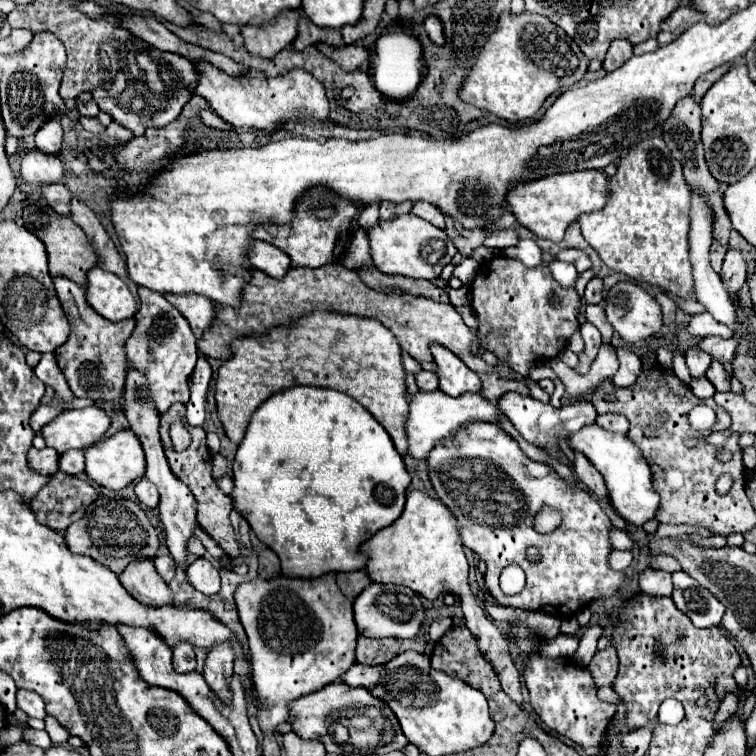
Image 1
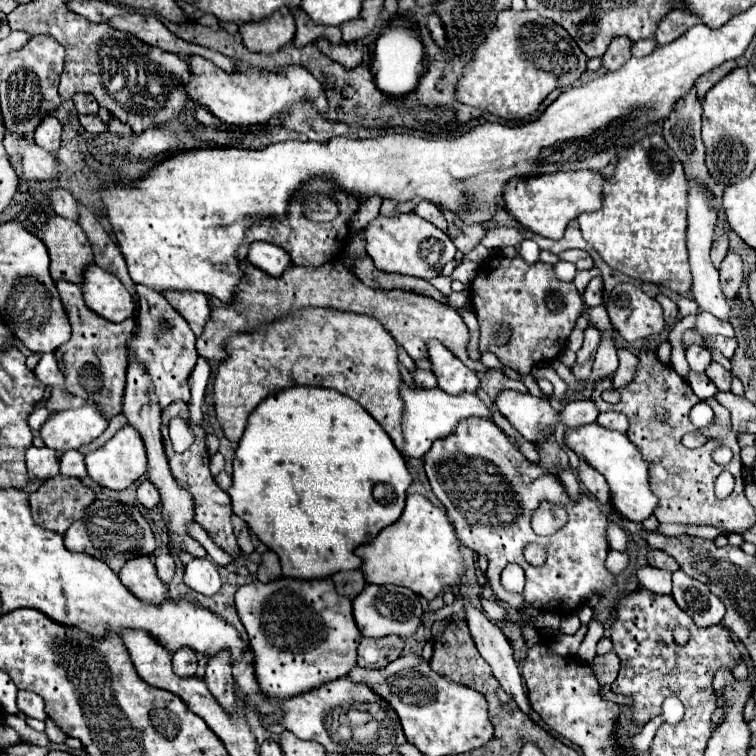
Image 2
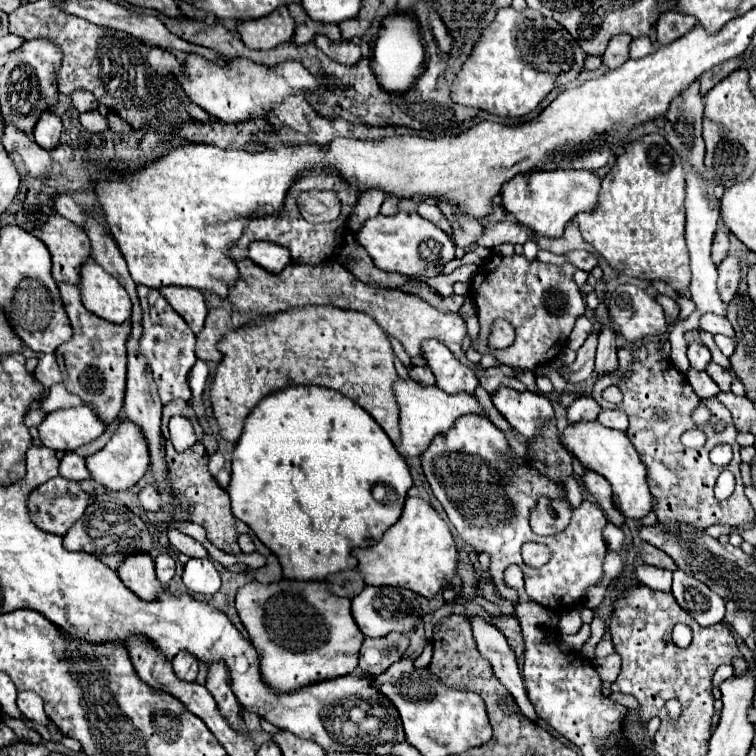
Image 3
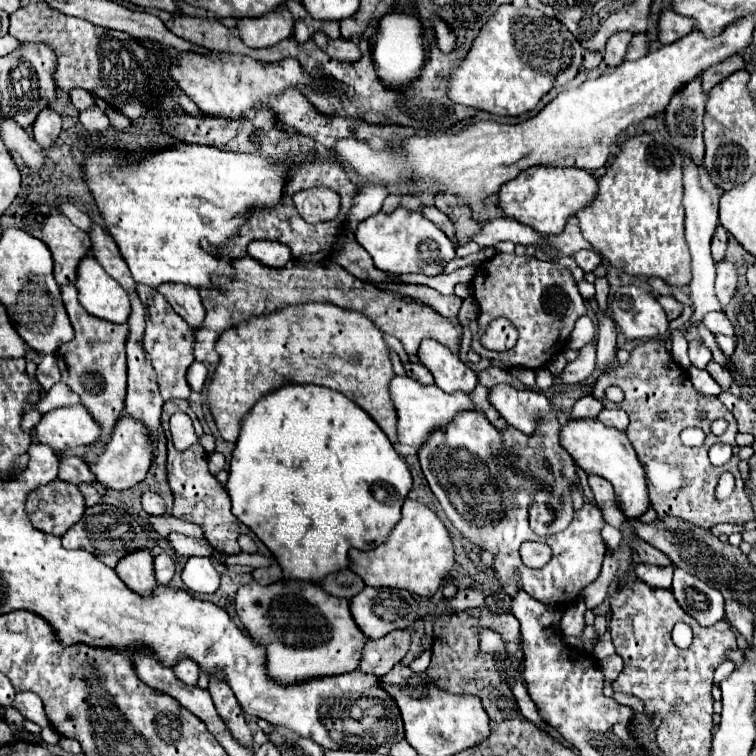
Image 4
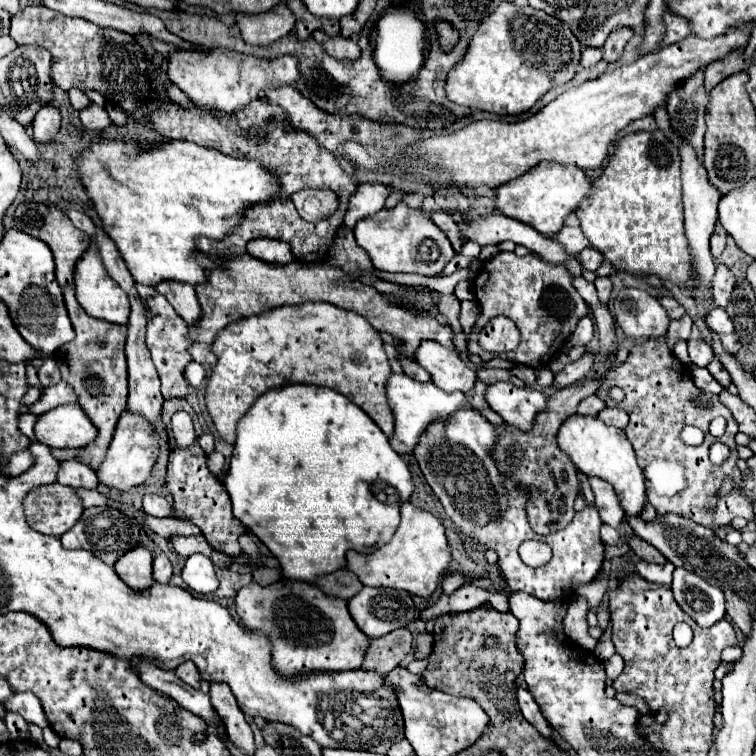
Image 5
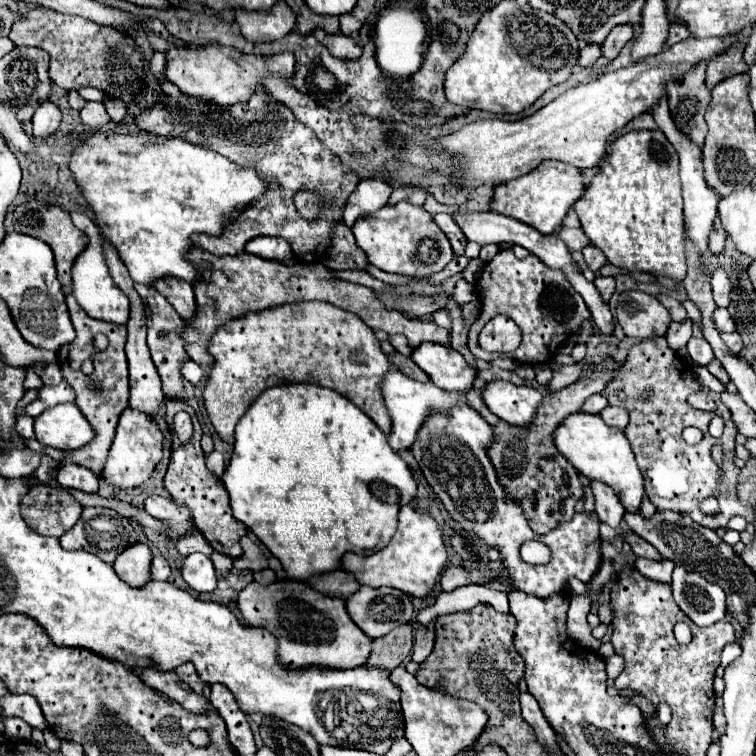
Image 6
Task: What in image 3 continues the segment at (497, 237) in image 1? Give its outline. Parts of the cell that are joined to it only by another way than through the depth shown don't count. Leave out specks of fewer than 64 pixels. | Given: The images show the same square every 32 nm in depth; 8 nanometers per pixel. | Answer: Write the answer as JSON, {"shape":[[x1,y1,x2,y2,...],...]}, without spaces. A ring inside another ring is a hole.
{"shape":[[502,220,496,224,490,224,484,228,484,234,476,240,476,244,484,248,496,248,498,244,510,242,510,244,526,244,528,240,534,240,534,232,514,220]]}

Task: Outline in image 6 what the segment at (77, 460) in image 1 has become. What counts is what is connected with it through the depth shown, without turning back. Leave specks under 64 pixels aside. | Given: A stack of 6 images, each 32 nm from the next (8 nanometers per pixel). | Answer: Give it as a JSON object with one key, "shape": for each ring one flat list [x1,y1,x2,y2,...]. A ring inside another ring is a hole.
{"shape":[[68,464,68,466,62,466,58,470,56,478,58,478,60,486,64,486,64,488,76,488,76,490,82,490,86,494,98,492,98,476,88,468]]}

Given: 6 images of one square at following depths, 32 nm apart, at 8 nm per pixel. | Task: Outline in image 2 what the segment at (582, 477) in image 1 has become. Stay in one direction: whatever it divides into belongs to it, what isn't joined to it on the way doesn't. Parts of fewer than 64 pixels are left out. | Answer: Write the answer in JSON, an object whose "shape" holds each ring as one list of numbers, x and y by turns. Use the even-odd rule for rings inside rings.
{"shape":[[580,460,580,472,578,472,578,478,580,482,586,486,586,490,604,506,612,506,610,504,610,488,608,488,608,482,606,478,596,472,594,468,590,468,584,460]]}

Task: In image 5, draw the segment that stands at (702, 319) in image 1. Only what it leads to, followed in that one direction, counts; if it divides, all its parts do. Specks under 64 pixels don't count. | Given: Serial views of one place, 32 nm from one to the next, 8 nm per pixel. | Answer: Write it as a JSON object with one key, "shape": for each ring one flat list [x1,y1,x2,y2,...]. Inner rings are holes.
{"shape":[[714,308,706,316,706,322,718,334,730,334,730,332,734,332,734,324,732,324,732,320,730,320,730,316,728,316,728,312,724,308]]}

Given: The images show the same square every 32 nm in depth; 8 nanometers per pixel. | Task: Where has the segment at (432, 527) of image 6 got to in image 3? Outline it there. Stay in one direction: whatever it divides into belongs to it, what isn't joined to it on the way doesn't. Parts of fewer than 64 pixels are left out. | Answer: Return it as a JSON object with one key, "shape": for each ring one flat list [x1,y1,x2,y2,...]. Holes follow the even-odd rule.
{"shape":[[406,498,402,518,384,538,366,550,352,548,352,556,358,560,356,570,366,584,408,588,424,598,434,598,440,588,452,584,454,570,458,568,458,550,444,518,422,498]]}

